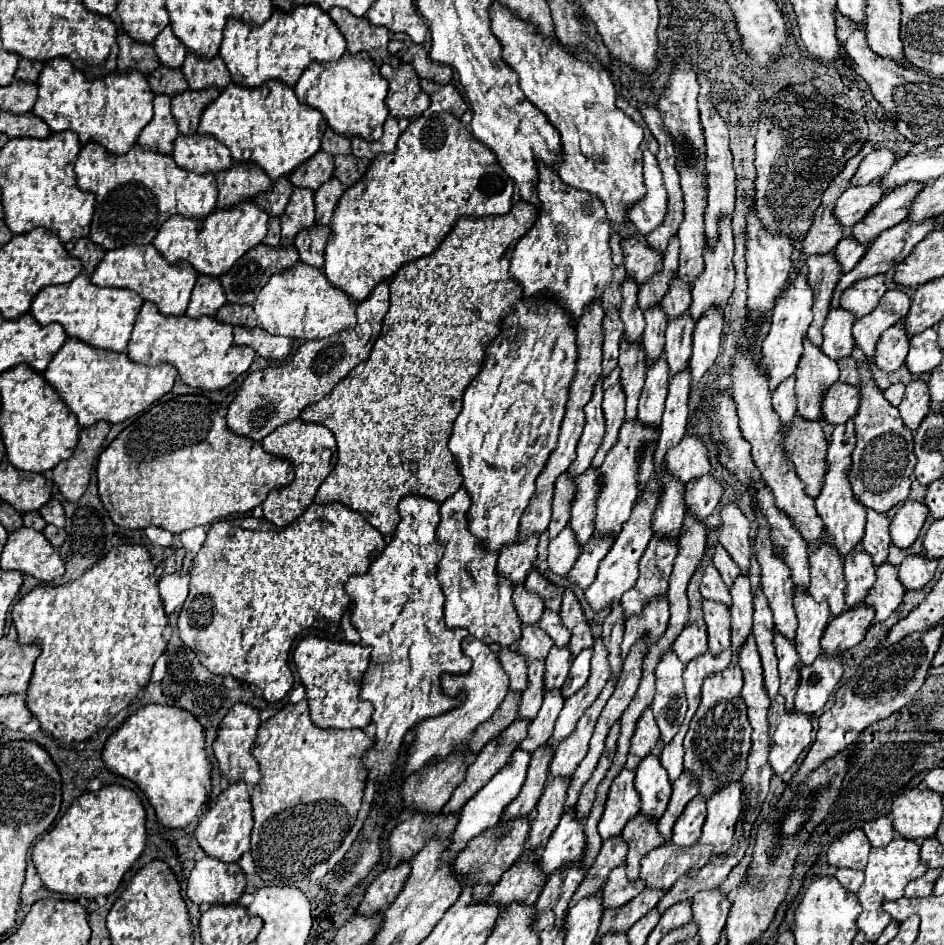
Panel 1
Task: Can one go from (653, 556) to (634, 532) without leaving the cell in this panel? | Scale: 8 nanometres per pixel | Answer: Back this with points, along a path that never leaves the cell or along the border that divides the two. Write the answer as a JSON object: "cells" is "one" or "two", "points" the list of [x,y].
{"cells":"two","points":[[620,602],[622,595],[632,589],[632,587],[635,587],[639,577],[640,559],[653,536]]}

